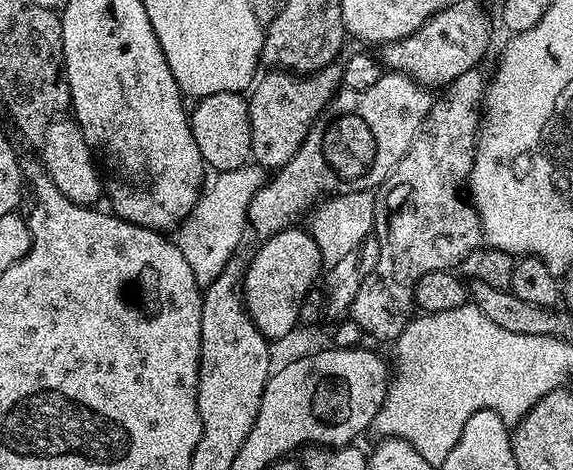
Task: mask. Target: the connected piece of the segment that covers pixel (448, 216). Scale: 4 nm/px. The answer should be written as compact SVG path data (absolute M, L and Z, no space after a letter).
M478 67L465 71L435 96L434 106L428 111L412 147L376 190L372 201L373 236L380 243L380 259L377 260L376 267L372 267L372 275L364 279L356 299L352 299L348 314L349 320L362 325L363 334L370 336L371 333L374 337L390 337L389 339L399 337L415 316L414 292L421 277L428 275L428 271L453 270L458 267L454 265L460 264L470 252L473 254L483 244L482 224L478 213L467 198L465 201L458 194L458 185L465 186L470 180L470 172L474 170L474 149L478 145L488 84L487 74L484 75L481 71Z

